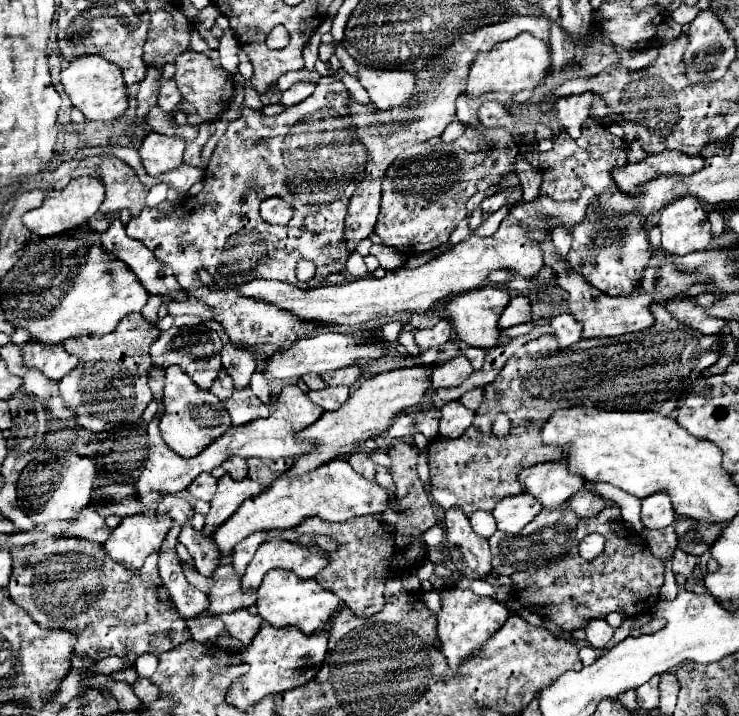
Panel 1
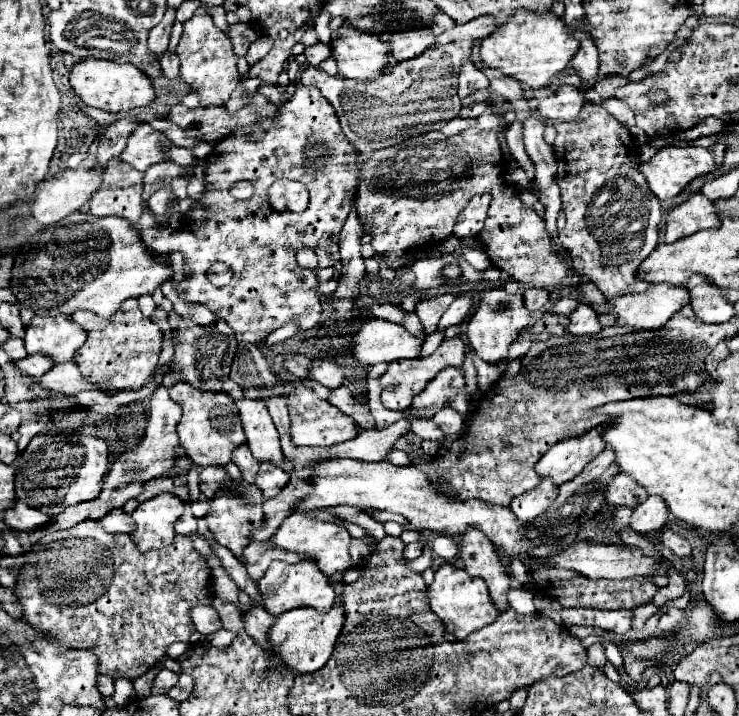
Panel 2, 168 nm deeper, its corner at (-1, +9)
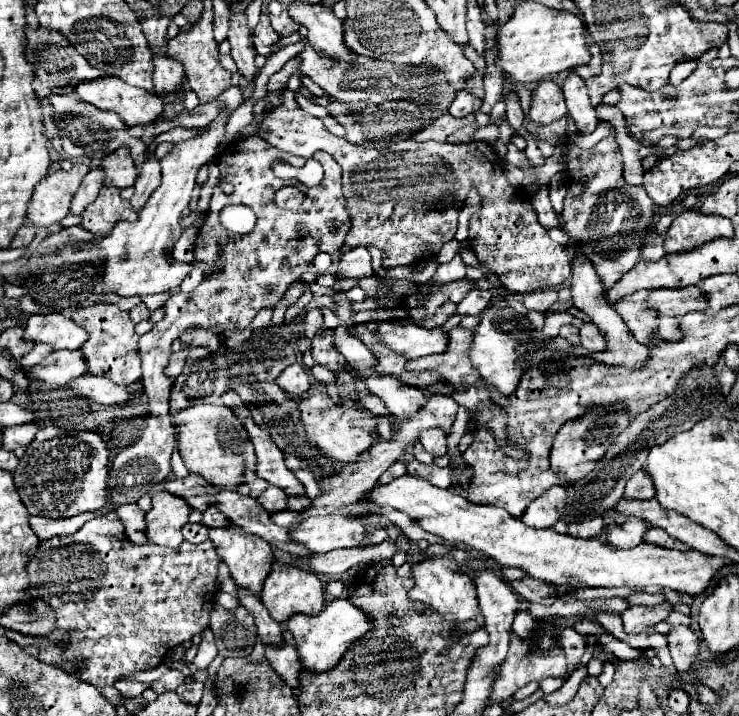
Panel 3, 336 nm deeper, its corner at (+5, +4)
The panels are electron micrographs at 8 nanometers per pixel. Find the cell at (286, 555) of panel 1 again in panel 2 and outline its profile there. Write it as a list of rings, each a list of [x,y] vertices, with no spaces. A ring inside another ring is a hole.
[[[291,513],[281,527],[271,535],[271,545],[297,553],[297,555],[307,555],[311,557],[325,575],[333,575],[337,571],[347,571],[349,567],[353,567],[353,561],[349,557],[349,541],[351,535],[347,533],[347,529],[343,525],[335,525],[335,523],[325,523],[325,521],[317,521],[311,519],[305,513]]]

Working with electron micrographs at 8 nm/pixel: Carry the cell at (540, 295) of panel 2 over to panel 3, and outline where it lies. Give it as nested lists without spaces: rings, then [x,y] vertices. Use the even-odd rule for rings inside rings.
[[[537,290],[537,292],[529,292],[523,296],[523,304],[529,310],[539,310],[539,312],[547,312],[551,308],[551,304],[557,302],[557,292],[555,290]]]

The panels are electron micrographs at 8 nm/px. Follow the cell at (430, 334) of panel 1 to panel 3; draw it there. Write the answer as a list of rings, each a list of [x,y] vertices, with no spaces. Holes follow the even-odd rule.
[[[471,290],[463,302],[459,304],[457,308],[457,314],[463,314],[463,316],[469,316],[469,314],[475,314],[479,316],[483,312],[483,308],[487,308],[487,304],[491,302],[493,298],[493,292],[491,290]]]

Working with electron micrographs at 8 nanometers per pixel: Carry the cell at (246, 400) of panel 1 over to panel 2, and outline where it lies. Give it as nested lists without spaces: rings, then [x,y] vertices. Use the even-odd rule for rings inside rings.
[[[239,399],[235,401],[239,411],[243,431],[247,437],[247,445],[257,461],[271,461],[281,465],[283,453],[279,445],[277,429],[273,427],[271,415],[263,405],[263,399]]]

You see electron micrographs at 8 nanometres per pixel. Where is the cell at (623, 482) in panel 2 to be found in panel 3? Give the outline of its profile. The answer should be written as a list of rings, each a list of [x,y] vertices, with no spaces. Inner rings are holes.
[[[643,470],[635,472],[627,480],[625,498],[639,498],[639,500],[655,498],[655,484],[651,484],[651,476],[647,476],[647,472],[643,472]]]

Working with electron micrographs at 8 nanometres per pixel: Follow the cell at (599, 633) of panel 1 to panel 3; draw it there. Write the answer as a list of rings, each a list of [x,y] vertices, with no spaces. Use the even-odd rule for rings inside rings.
[[[667,600],[663,604],[659,604],[659,606],[653,606],[653,608],[631,606],[621,614],[625,632],[627,634],[641,634],[651,626],[655,626],[659,622],[665,622],[667,616],[671,614],[671,610],[673,610],[673,606]]]

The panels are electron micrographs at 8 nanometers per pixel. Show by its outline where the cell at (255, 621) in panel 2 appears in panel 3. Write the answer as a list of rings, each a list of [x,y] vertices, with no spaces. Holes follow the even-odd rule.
[[[283,644],[281,648],[265,646],[265,656],[271,668],[283,678],[287,686],[299,688],[299,674],[303,670],[303,664],[299,664],[299,652],[295,652],[295,646],[289,644]]]

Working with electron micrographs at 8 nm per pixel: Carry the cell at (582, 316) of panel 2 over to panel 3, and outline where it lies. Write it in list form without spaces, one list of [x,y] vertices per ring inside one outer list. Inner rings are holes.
[[[583,324],[579,338],[581,338],[581,346],[587,348],[591,354],[607,350],[605,336],[599,332],[599,328],[595,328],[595,324]]]

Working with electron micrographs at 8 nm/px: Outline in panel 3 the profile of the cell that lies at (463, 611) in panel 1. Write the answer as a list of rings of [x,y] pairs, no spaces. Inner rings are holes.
[[[451,556],[427,558],[419,564],[415,564],[413,572],[411,572],[411,578],[413,578],[415,586],[409,590],[409,598],[431,606],[441,616],[453,614],[459,622],[477,620],[479,624],[483,624],[483,616],[481,616],[481,608],[479,608],[477,592],[475,592],[475,582],[469,574],[465,574],[461,570],[455,570],[455,568],[459,568],[459,566],[455,564],[455,560]]]

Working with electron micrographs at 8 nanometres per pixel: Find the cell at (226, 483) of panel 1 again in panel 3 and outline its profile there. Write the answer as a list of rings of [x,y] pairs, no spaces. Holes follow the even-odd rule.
[[[239,526],[211,528],[209,538],[213,540],[219,558],[229,566],[231,578],[235,580],[237,588],[247,588],[253,596],[259,596],[261,594],[261,588],[263,588],[263,580],[271,572],[271,564],[273,564],[273,560],[271,560],[271,552],[273,552],[271,546],[263,538],[253,536],[253,534],[247,534]]]

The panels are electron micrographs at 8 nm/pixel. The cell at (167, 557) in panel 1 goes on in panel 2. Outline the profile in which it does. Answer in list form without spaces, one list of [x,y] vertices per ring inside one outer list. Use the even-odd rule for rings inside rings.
[[[193,605],[189,615],[191,615],[199,633],[213,633],[221,627],[219,615],[211,605]]]

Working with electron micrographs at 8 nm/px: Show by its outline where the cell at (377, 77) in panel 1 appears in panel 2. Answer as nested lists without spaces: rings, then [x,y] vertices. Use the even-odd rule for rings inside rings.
[[[337,29],[331,39],[333,57],[337,59],[339,73],[349,79],[375,81],[389,67],[389,43],[373,33],[359,29]]]

